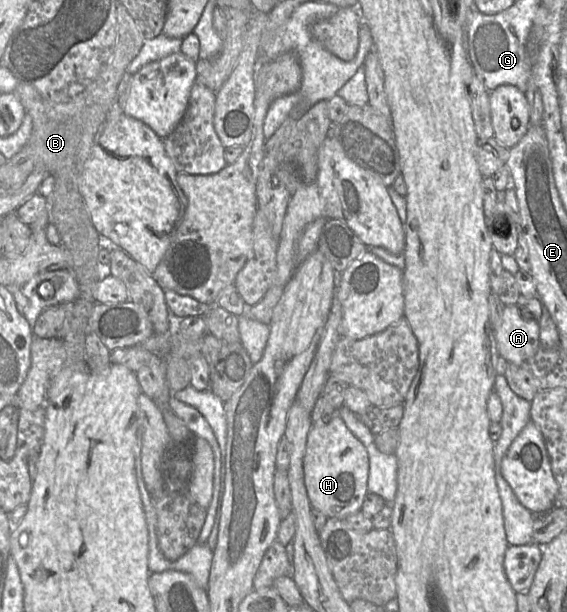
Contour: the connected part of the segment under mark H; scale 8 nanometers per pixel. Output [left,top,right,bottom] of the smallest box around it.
[303,415,368,519]

